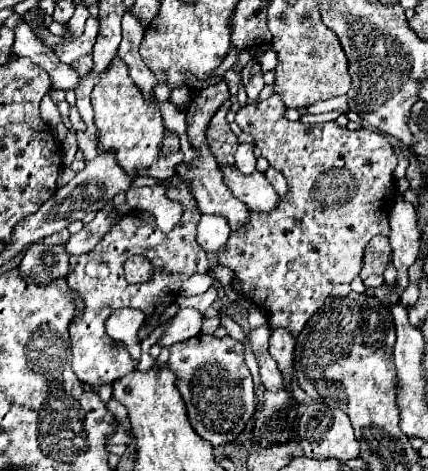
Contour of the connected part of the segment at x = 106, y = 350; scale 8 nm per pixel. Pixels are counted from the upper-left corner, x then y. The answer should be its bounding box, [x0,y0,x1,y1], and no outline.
[67,188,207,386]

